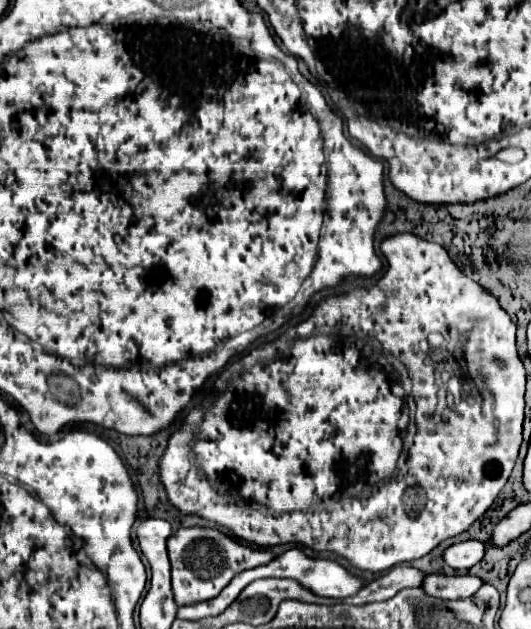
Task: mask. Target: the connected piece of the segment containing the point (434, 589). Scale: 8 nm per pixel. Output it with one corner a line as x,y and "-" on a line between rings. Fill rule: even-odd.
429,574
425,576
421,590
427,596
435,596
441,600
465,600
473,596
481,588
481,580
477,576
447,576
447,574

